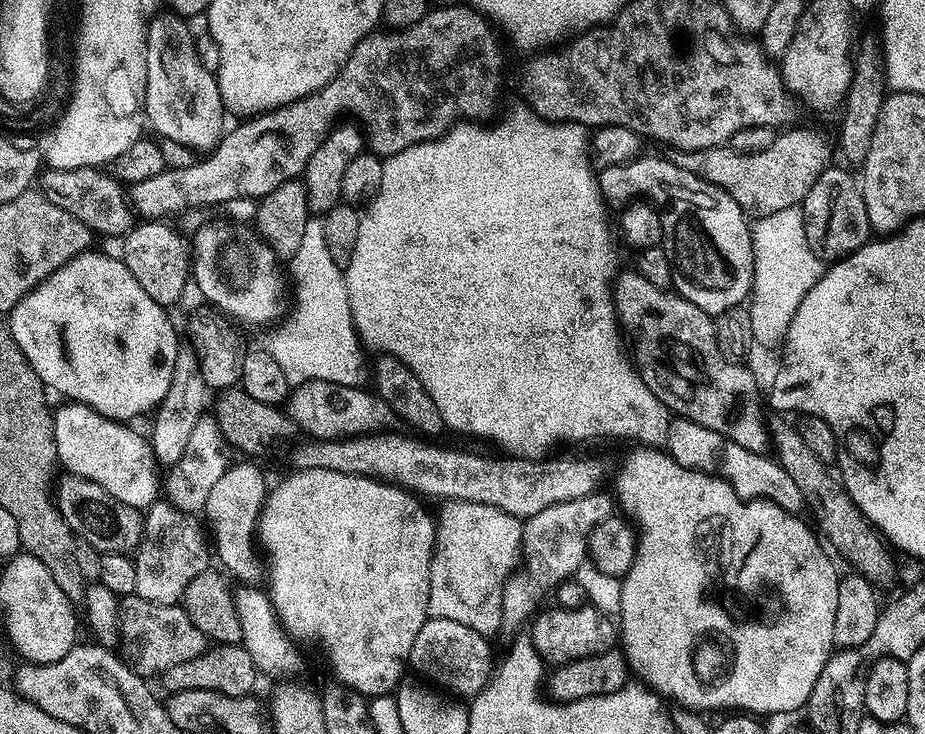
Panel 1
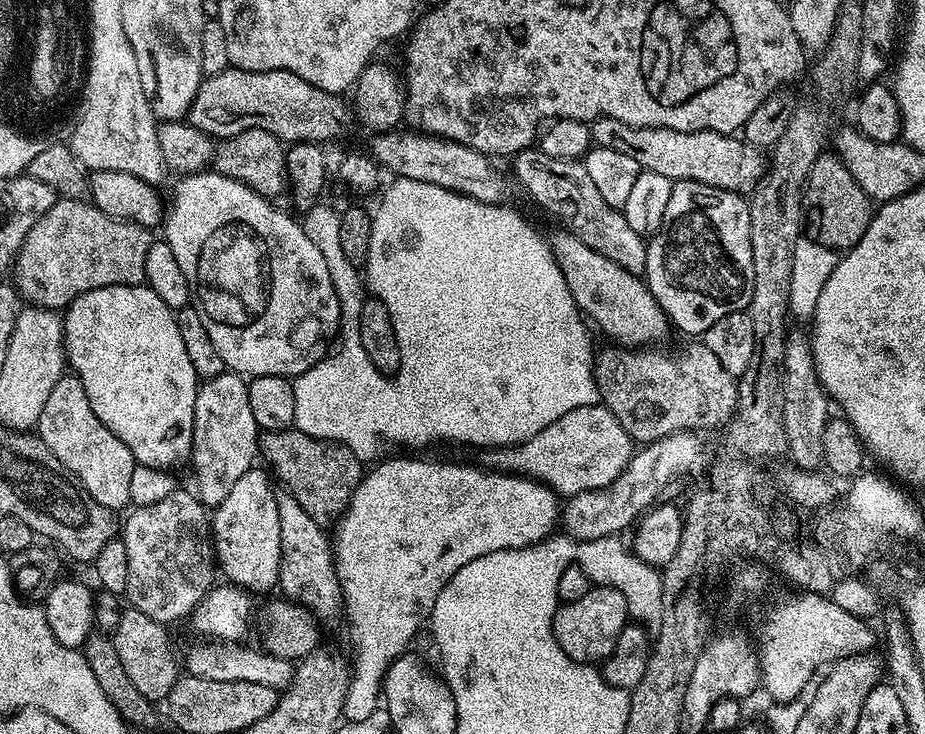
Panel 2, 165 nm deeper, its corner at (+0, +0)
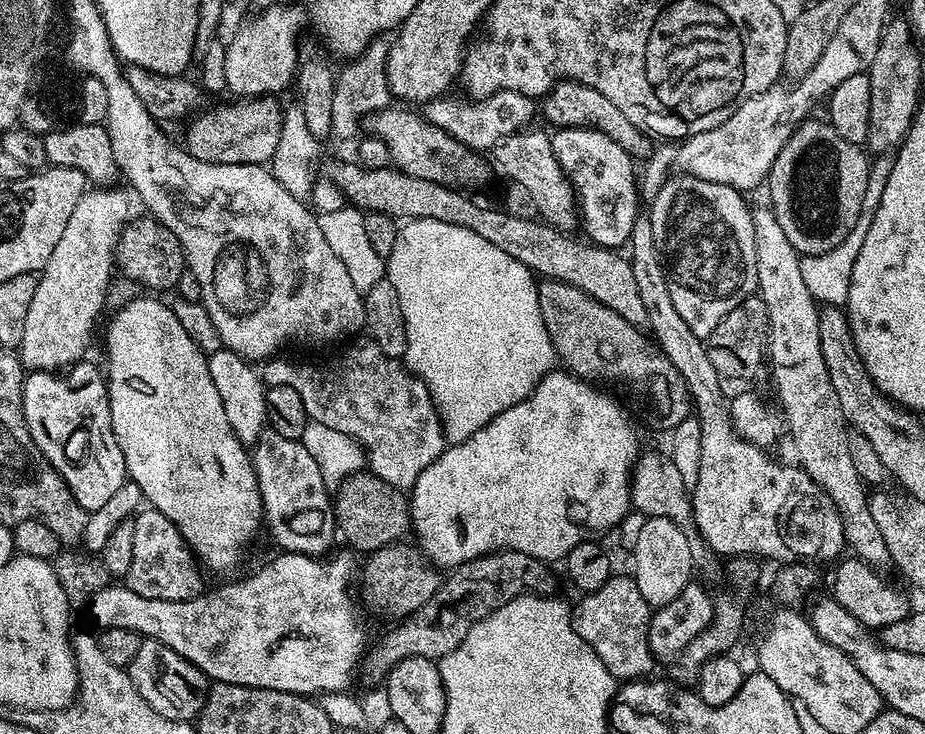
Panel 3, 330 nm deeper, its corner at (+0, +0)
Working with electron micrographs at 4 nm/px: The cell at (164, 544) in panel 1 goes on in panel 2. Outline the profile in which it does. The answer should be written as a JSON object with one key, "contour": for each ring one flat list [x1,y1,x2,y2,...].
{"contour":[[177,488,169,497,151,506,135,507,122,524,122,539,129,557,129,581,125,597,129,605,163,624,187,619,197,608,198,602,213,587,216,576,216,559,208,510,187,489]]}

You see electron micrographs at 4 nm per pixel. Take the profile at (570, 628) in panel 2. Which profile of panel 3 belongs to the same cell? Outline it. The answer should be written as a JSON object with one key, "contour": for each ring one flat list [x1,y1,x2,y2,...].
{"contour":[[612,574,598,590,581,595,572,608,572,625,582,638,602,658,602,666,618,682,631,682,644,678,654,667,652,651,648,645,648,622,650,607,638,590,633,577]]}

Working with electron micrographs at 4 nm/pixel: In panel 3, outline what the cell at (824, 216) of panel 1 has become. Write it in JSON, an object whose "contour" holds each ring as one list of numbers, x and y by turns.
{"contour":[[816,119,805,120,788,139,786,146,782,146,778,158,774,158,774,166,768,172,766,181,768,196,772,199,772,213,778,218,786,238,790,238,790,246,794,246,794,250,801,256,813,258,826,254,826,250,834,250,834,246,838,246,838,242,842,242,850,230,854,230,854,222,858,222,858,214,866,198,870,167,869,157,861,145,846,142,846,138,839,136,831,124]]}

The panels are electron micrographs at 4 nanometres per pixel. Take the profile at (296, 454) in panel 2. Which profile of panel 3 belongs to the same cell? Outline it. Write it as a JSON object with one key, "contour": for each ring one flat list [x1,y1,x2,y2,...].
{"contour":[[357,470,352,476,340,481,334,492,334,511,339,539,344,539,349,544,345,545,356,554,367,554,387,544,403,541,404,531,407,533,410,528,410,504,405,493,382,482,382,478,378,478,371,470]]}

